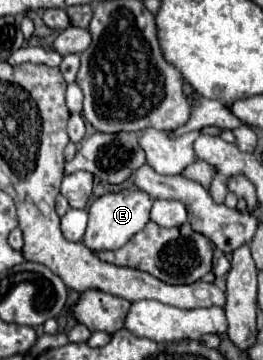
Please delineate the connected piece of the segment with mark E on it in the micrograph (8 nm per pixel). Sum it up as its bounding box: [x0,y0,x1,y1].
[83,188,153,252]

